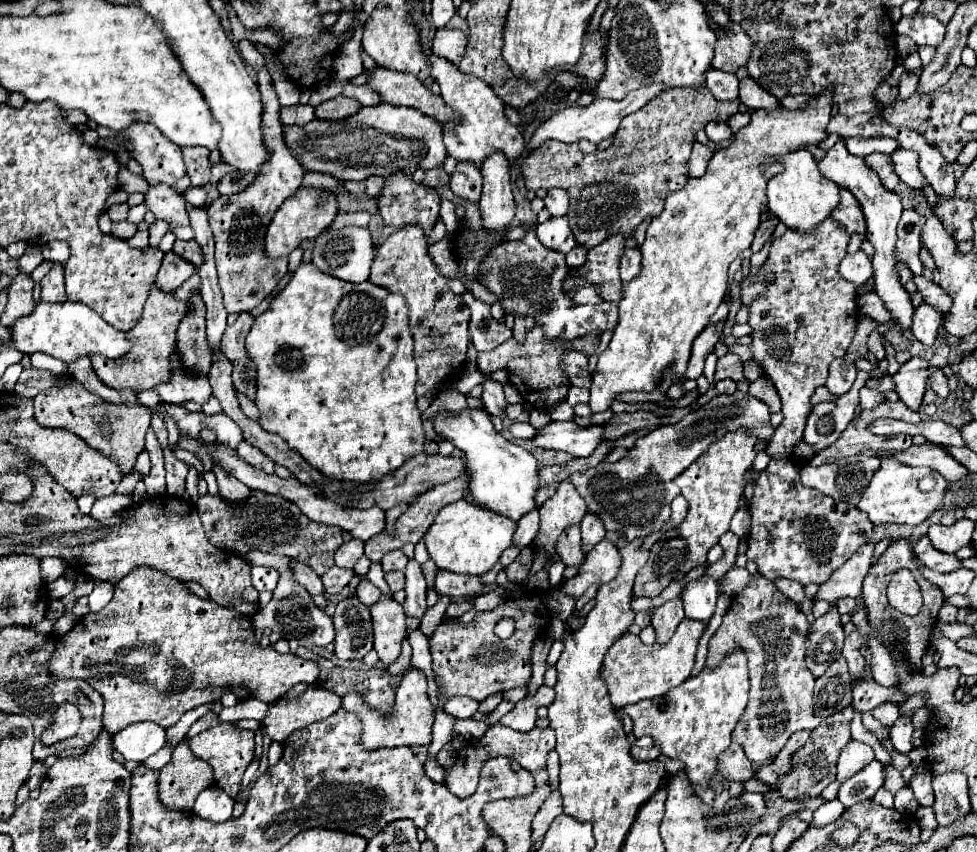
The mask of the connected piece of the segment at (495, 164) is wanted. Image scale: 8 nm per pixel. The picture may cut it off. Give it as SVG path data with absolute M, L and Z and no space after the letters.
M495 151L487 155L487 161L483 161L481 175L483 175L483 193L479 199L479 209L483 215L483 227L489 233L497 233L503 231L515 215L515 201L509 179L509 161L503 159L501 151Z

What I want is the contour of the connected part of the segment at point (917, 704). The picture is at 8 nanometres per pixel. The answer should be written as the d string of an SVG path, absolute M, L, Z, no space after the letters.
M925 695L910 696L901 706L899 706L899 713L905 717L912 717L914 713L920 709L925 702Z

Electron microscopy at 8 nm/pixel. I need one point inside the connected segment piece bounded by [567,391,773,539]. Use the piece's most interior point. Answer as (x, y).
(629, 496)

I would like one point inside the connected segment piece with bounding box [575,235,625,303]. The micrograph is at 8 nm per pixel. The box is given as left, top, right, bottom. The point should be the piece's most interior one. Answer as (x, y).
(602, 263)

